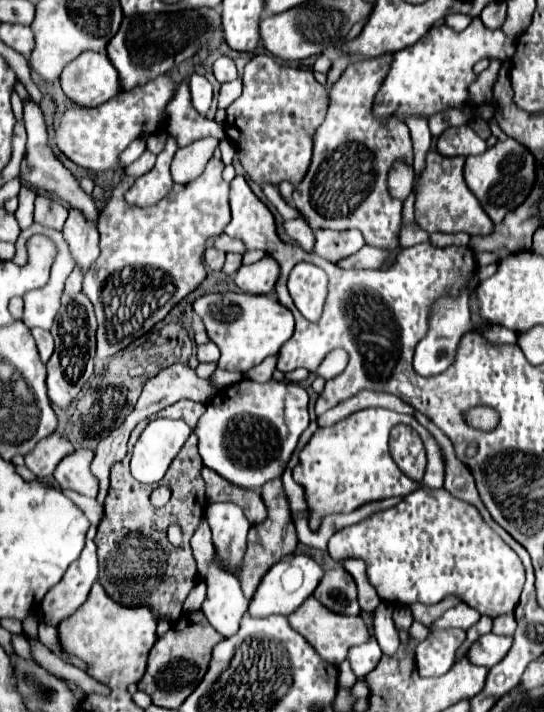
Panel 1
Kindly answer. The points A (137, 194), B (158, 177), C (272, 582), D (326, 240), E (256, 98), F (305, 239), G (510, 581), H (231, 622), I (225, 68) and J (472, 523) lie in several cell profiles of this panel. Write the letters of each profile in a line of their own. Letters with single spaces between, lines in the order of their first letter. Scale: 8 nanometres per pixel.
A B
C
D
E
F
G J
H
I

